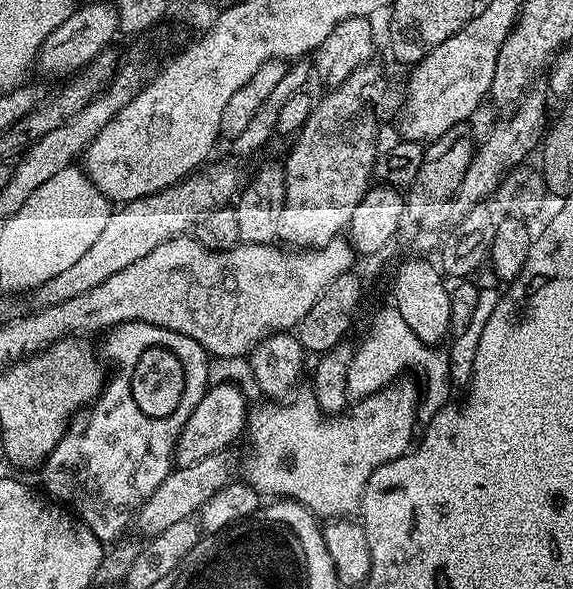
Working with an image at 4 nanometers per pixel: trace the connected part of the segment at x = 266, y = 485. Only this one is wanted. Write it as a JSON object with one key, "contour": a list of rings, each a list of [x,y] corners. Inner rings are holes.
{"contour":[[[399,378],[376,394],[365,396],[345,414],[323,412],[313,394],[295,395],[289,402],[262,402],[264,404],[259,408],[251,407],[244,433],[244,440],[250,443],[250,453],[242,464],[241,479],[251,484],[259,497],[299,500],[319,518],[353,517],[359,511],[368,478],[372,478],[380,466],[405,456],[415,443],[414,427],[418,424],[418,408],[420,412],[420,388],[406,379],[410,378]]]}

